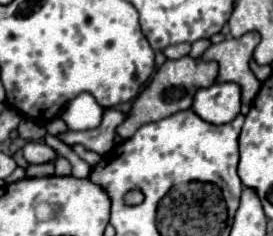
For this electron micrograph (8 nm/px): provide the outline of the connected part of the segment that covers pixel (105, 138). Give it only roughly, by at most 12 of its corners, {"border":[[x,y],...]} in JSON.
{"border":[[108,109],[100,127],[66,131],[58,139],[66,145],[84,145],[98,155],[114,147],[116,127],[126,113]]}

